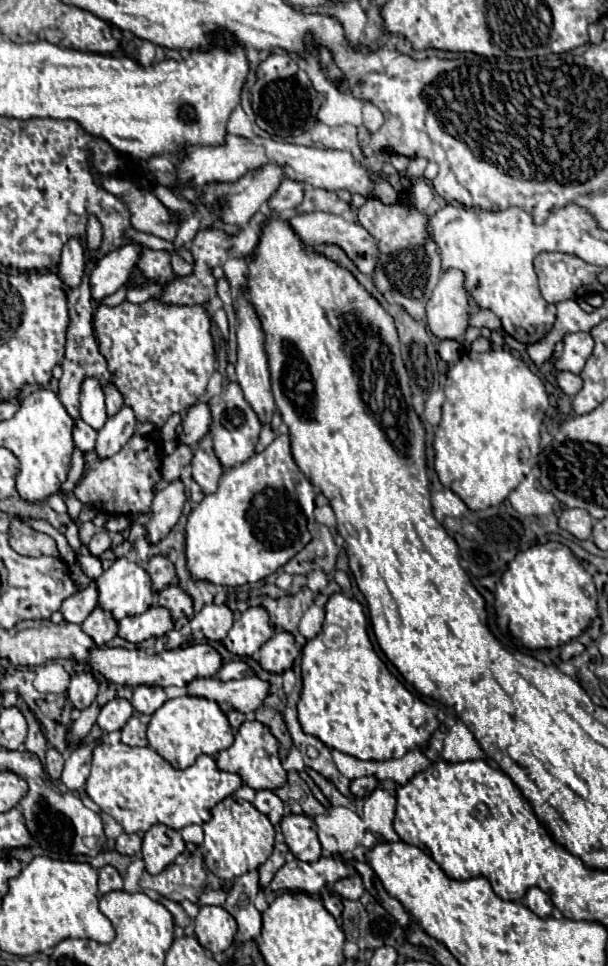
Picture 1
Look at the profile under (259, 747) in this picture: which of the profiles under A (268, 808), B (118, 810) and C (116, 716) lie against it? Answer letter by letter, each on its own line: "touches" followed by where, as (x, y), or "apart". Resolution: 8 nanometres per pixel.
A: touches (265, 789)
B: touches (228, 771)
C: apart

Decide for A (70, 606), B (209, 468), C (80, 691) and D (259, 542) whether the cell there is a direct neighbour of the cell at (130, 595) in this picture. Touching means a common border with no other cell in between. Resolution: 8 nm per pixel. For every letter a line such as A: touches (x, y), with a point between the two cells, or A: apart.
A: touches (97, 593)
B: apart
C: apart
D: apart

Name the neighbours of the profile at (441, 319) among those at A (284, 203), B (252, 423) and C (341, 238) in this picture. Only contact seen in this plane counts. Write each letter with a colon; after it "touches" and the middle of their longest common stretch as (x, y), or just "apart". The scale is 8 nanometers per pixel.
A: apart
B: apart
C: apart

